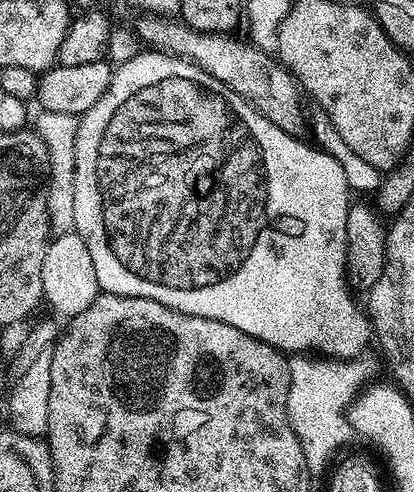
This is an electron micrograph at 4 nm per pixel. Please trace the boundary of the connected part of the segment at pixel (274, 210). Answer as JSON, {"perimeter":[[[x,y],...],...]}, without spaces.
{"perimeter":[[[152,49],[142,50],[140,55],[131,57],[131,61],[120,64],[113,72],[113,81],[107,89],[107,93],[103,93],[103,97],[99,97],[99,101],[95,101],[95,105],[91,105],[91,109],[87,109],[79,119],[75,165],[75,221],[73,225],[75,231],[80,234],[83,241],[87,243],[88,252],[91,253],[92,264],[95,265],[95,277],[98,278],[100,290],[110,295],[143,297],[151,301],[159,301],[171,309],[182,311],[188,315],[207,317],[215,321],[223,321],[227,325],[235,325],[235,329],[239,329],[243,333],[247,333],[251,337],[255,337],[259,341],[271,345],[276,351],[282,353],[309,353],[309,350],[313,350],[317,351],[313,353],[320,353],[322,356],[332,357],[337,361],[349,361],[354,357],[360,356],[357,354],[359,354],[368,343],[371,343],[371,320],[366,308],[362,306],[362,304],[360,307],[360,305],[353,300],[355,295],[349,286],[345,269],[347,213],[351,206],[351,198],[349,199],[349,195],[351,196],[351,188],[347,185],[347,177],[343,173],[343,165],[339,165],[339,161],[335,161],[335,157],[331,157],[316,145],[310,145],[310,147],[308,147],[308,145],[301,140],[301,137],[289,135],[283,129],[279,129],[279,125],[267,121],[267,117],[260,115],[243,97],[239,97],[234,91],[227,89],[219,81],[215,81],[215,77],[203,73],[203,69],[199,69],[195,65],[191,65],[182,59],[171,58],[169,55],[163,55]]]}

